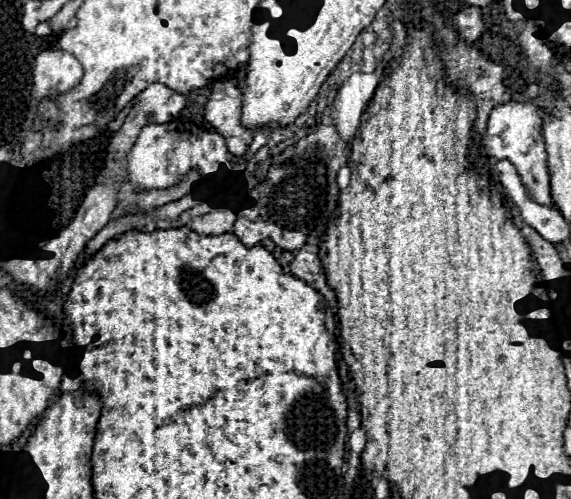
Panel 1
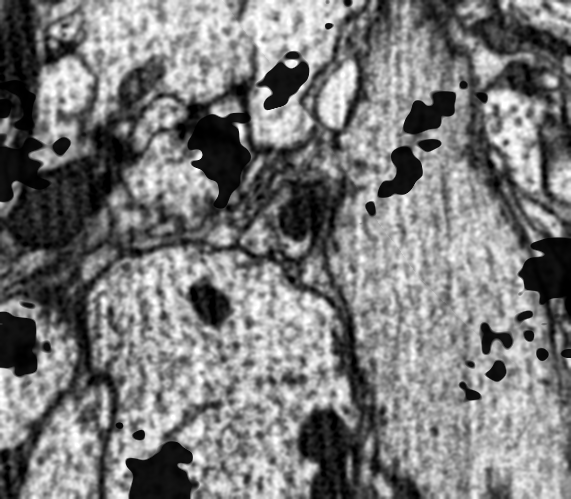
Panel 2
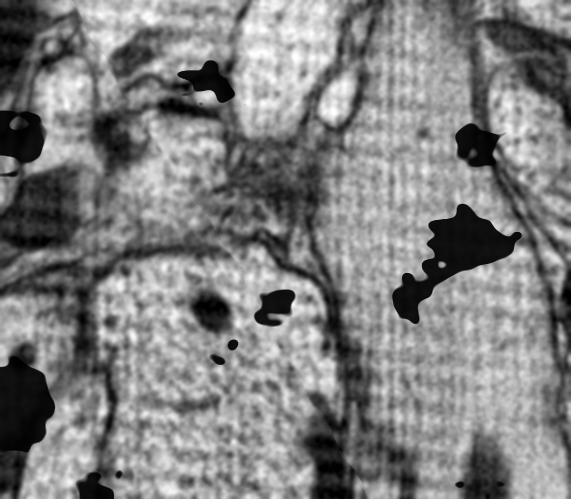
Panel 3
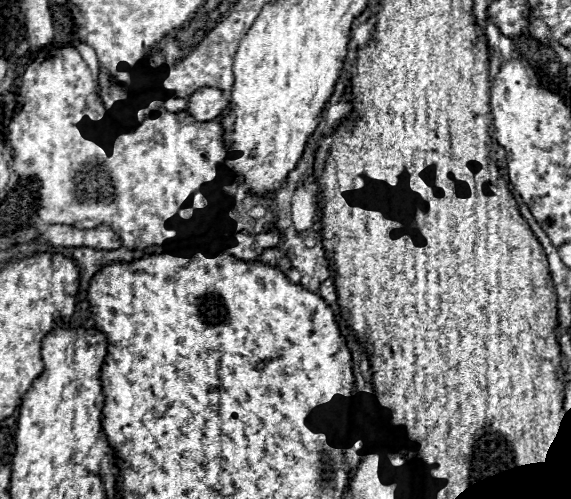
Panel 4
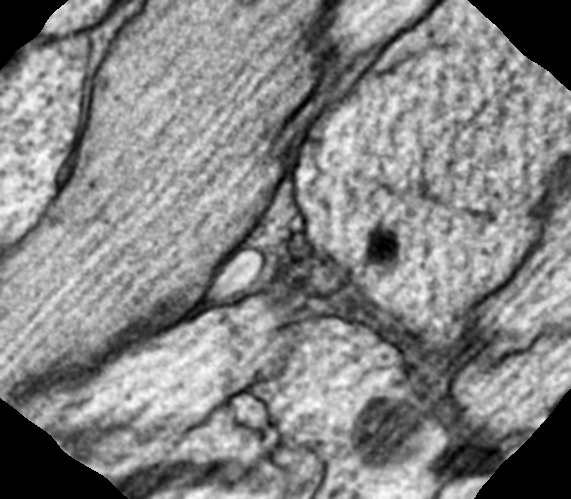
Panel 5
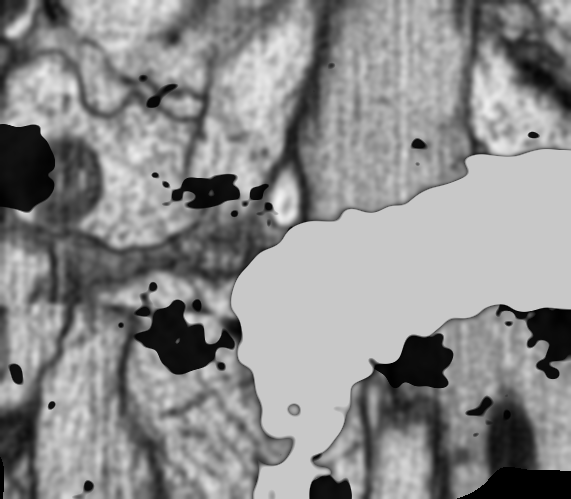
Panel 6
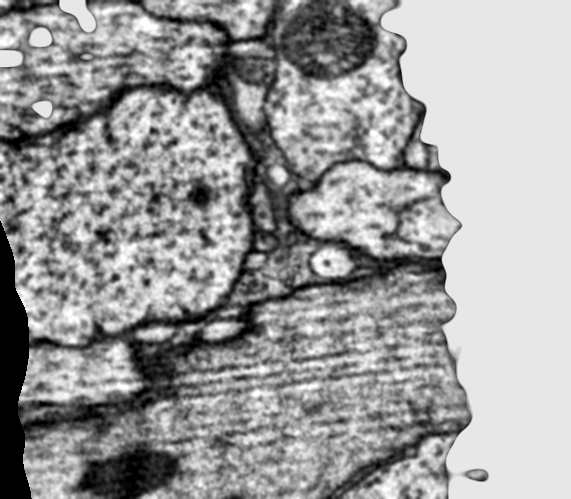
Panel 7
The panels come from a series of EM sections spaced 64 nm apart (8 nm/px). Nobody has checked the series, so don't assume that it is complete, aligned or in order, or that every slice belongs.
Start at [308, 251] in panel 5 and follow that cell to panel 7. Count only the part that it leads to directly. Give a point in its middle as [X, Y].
[262, 243]

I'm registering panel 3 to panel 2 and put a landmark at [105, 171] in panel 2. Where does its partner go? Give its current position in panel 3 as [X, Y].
[102, 172]

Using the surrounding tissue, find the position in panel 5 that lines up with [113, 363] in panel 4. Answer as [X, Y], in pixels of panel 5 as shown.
[489, 282]

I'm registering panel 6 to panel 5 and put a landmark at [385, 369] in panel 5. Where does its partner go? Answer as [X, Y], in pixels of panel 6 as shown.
[112, 227]

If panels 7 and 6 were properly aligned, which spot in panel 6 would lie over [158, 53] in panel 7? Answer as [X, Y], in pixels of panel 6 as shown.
[95, 353]

